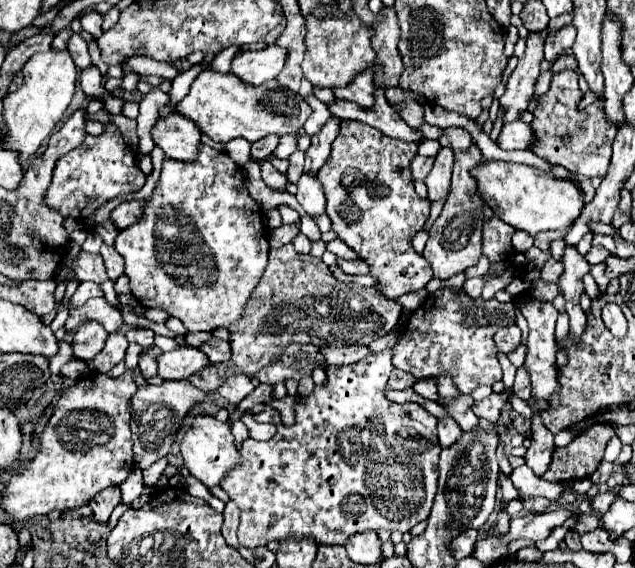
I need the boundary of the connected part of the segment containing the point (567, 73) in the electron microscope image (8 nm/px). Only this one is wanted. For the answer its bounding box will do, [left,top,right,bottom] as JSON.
[533,70,617,178]

